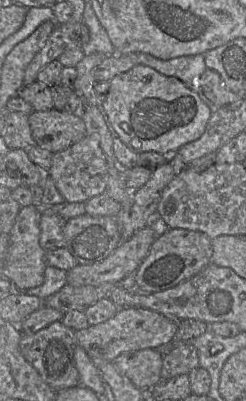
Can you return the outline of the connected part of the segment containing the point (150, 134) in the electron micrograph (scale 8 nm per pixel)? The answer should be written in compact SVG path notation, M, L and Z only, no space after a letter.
M142 64L116 75L110 81L103 107L116 135L131 150L135 153L155 151L166 156L171 156L183 145L199 139L212 114L200 96L178 78L163 75Z

